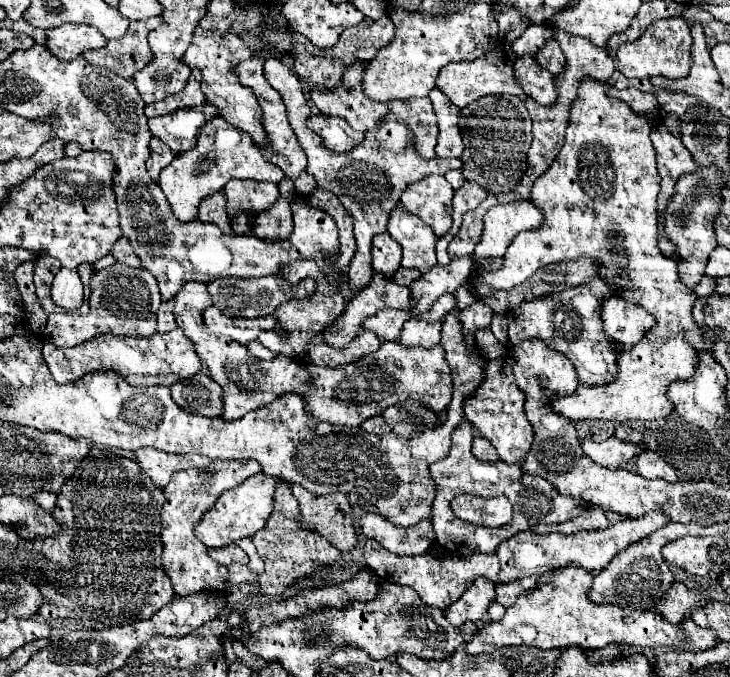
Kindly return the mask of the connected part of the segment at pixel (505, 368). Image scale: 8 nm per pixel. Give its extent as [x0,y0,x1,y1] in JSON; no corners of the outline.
[464,359,534,465]

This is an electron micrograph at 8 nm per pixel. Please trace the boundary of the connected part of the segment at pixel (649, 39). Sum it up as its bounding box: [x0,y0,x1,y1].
[616,17,692,79]

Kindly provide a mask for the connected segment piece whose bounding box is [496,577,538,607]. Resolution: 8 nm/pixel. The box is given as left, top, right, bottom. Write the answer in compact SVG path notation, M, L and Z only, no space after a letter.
M524 577L524 579L518 579L518 581L510 581L506 585L498 585L496 587L496 601L502 603L504 607L510 607L522 591L534 589L536 581L538 581L538 577Z

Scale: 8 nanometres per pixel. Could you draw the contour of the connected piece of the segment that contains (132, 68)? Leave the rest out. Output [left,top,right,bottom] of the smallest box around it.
[82,17,162,79]

